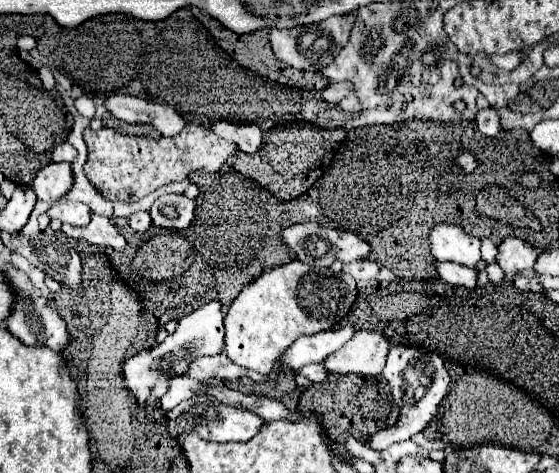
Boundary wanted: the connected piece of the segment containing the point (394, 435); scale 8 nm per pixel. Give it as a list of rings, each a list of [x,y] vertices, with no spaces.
[[[407,345],[391,347],[391,351],[387,355],[387,365],[383,369],[383,377],[389,381],[391,393],[393,393],[397,405],[401,407],[401,417],[393,427],[377,431],[375,435],[367,437],[367,445],[377,451],[383,451],[397,441],[411,439],[415,433],[423,431],[425,425],[435,417],[437,407],[439,407],[441,399],[445,397],[449,381],[451,381],[447,369],[443,365],[443,359],[439,355],[421,351],[417,347],[407,347]]]

